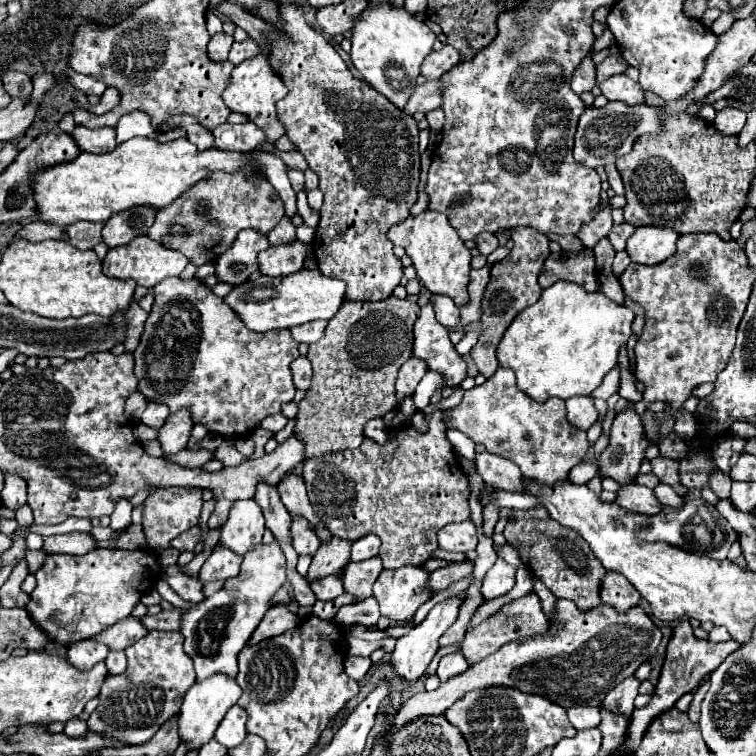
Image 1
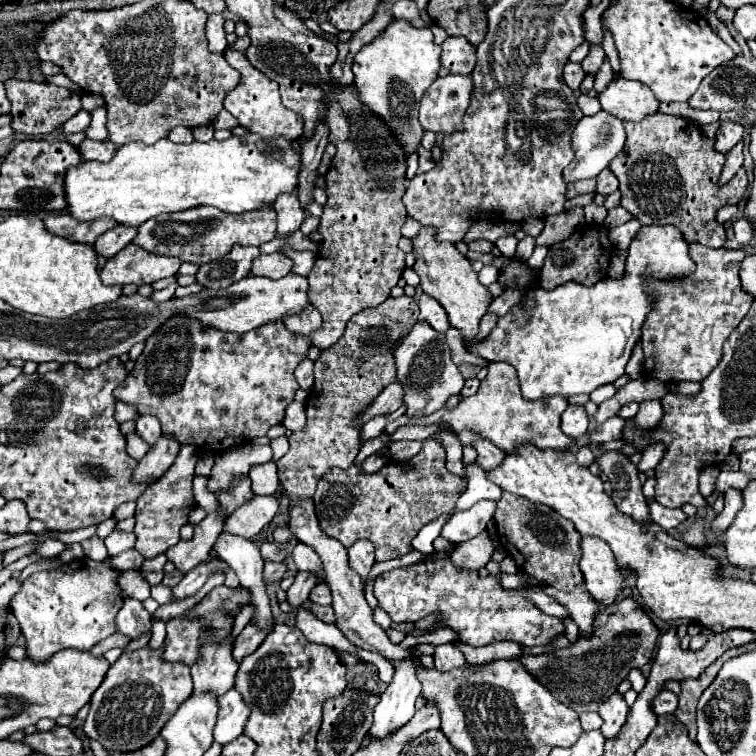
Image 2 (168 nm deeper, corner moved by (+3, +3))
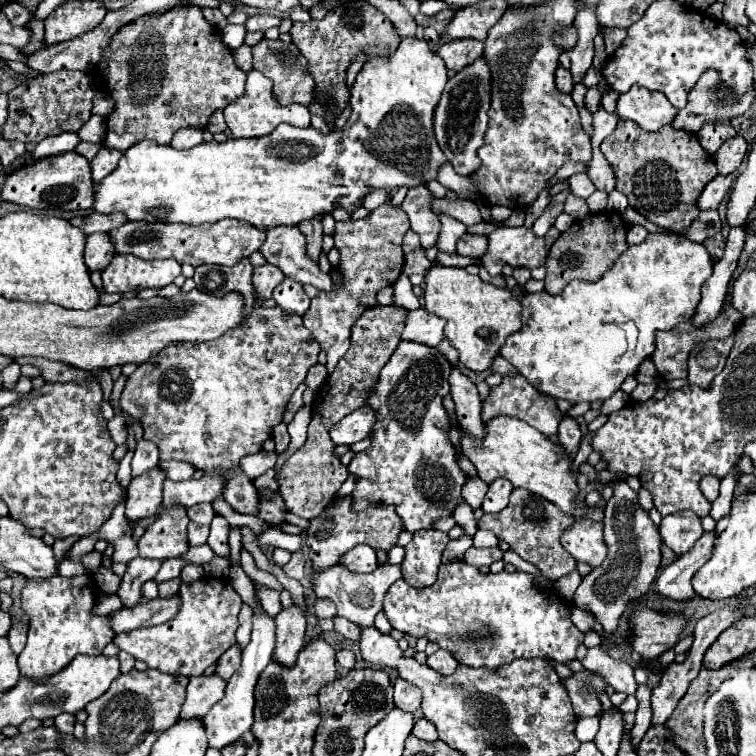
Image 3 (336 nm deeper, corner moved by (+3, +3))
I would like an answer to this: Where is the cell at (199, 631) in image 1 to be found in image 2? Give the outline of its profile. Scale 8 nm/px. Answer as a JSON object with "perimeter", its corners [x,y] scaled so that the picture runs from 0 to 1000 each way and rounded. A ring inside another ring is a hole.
{"perimeter":[[[278,828],[265,833],[265,870],[254,878],[257,915],[286,915],[288,921],[310,907],[317,876],[307,868],[310,839],[286,847]]]}

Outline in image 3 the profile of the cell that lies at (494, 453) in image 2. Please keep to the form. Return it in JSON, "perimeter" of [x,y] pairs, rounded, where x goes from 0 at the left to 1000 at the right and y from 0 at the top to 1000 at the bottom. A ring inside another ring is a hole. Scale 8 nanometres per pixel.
{"perimeter":[[[598,484],[595,492],[595,513],[598,513],[598,529],[601,529],[601,540],[608,556],[608,563],[624,574],[627,579],[635,579],[640,574],[640,558],[638,558],[638,532],[632,524],[630,511],[624,508],[624,503],[614,495],[608,495],[608,489],[603,484]]]}

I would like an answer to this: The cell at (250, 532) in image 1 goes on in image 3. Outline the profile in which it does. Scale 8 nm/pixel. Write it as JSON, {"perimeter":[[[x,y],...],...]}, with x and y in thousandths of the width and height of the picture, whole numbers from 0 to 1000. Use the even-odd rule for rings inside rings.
{"perimeter":[[[347,810],[347,812],[336,812],[336,833],[333,833],[333,847],[328,852],[328,857],[320,862],[320,878],[317,884],[310,889],[310,894],[302,899],[299,905],[299,921],[296,926],[286,929],[272,947],[267,947],[267,960],[272,966],[272,976],[275,976],[275,987],[278,989],[296,989],[302,984],[307,984],[312,976],[317,976],[323,968],[328,968],[333,963],[333,942],[336,942],[336,907],[344,897],[344,889],[354,881],[357,870],[360,870],[360,857],[362,857],[362,820]]]}

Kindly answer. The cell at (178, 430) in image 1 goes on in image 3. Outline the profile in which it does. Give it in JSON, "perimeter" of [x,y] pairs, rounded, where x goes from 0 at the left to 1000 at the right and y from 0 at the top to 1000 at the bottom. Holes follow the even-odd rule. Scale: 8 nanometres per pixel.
{"perimeter":[[[212,619],[196,624],[196,630],[175,632],[167,661],[167,688],[180,690],[206,683],[214,664],[214,640],[220,627]]]}

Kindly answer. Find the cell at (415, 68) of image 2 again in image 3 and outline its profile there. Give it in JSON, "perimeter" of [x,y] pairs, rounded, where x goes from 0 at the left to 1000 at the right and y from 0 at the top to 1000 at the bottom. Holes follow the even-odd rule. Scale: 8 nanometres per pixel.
{"perimeter":[[[534,50],[526,61],[526,66],[519,71],[519,74],[495,74],[495,77],[487,77],[484,85],[479,87],[479,93],[474,95],[471,101],[471,122],[466,122],[466,130],[463,135],[468,138],[466,140],[466,148],[463,148],[463,156],[460,156],[460,167],[455,167],[452,172],[444,172],[439,169],[434,177],[426,177],[421,175],[418,169],[407,167],[407,169],[389,169],[389,167],[381,167],[381,164],[370,164],[370,169],[365,169],[360,177],[354,180],[344,180],[344,183],[304,183],[294,190],[288,188],[267,188],[251,198],[230,198],[228,193],[212,193],[212,190],[201,190],[198,185],[190,185],[185,190],[177,190],[175,196],[169,196],[169,201],[164,201],[156,222],[138,235],[135,243],[127,243],[127,265],[124,265],[124,278],[127,280],[161,280],[169,286],[169,291],[193,291],[193,294],[243,294],[243,296],[283,296],[283,294],[291,294],[296,288],[312,288],[312,291],[323,291],[333,299],[339,299],[341,304],[357,304],[357,302],[365,302],[365,299],[392,299],[402,291],[413,291],[413,288],[426,288],[431,283],[439,283],[439,278],[444,272],[452,272],[460,283],[466,283],[471,275],[479,272],[479,265],[481,259],[487,257],[487,249],[508,249],[508,251],[526,251],[532,246],[537,249],[548,249],[550,243],[566,243],[571,238],[579,235],[579,225],[585,217],[593,214],[593,209],[587,206],[587,201],[582,198],[579,188],[577,188],[577,180],[574,180],[574,146],[582,135],[582,127],[585,127],[585,119],[590,114],[590,106],[593,106],[593,98],[590,98],[590,87],[587,87],[587,79],[569,69],[569,61],[563,53],[550,53],[550,50]]]}

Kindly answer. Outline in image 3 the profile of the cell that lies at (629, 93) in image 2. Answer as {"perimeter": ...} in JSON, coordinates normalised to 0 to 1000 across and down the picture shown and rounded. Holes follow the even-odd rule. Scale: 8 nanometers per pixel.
{"perimeter":[[[836,114],[817,130],[817,153],[839,159],[854,175],[868,175],[881,164],[889,164],[897,146],[881,132],[876,122]]]}

